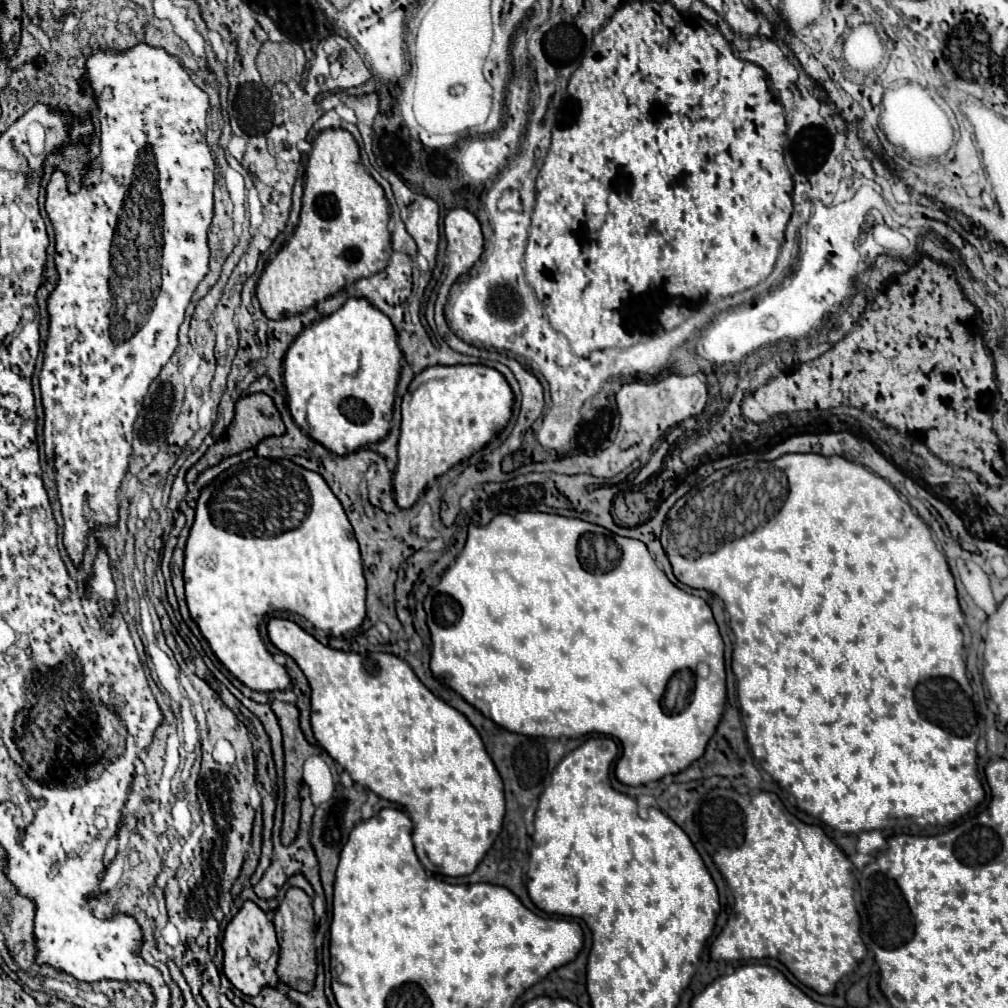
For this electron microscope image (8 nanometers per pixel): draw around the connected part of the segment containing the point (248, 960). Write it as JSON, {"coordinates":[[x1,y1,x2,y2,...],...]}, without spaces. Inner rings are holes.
{"coordinates":[[247,900,241,906,241,910,231,918,231,922,225,928,221,948,223,948,223,974,245,996,257,996,261,988,265,988,273,980,279,958,279,944,275,938,273,922,255,902]]}

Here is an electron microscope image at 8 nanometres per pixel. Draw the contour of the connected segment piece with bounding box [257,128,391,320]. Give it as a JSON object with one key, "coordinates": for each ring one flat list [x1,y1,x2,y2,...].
{"coordinates":[[341,128,323,130,307,158,301,216,293,238,257,282,257,300,265,316,279,320,287,314,305,312,343,286,381,272,391,256,387,222,389,206,383,188,361,168,353,136]]}

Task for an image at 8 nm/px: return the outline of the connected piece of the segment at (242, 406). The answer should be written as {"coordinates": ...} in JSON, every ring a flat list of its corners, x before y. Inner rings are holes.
{"coordinates":[[249,394,249,396,241,398,235,404,235,418,233,418,233,422,227,426,225,436,219,438,215,442,215,446,211,446,211,450,207,452,205,458,201,458,201,464,205,464,203,468,207,468,207,466,217,464,219,460,223,460,227,456,233,456,233,454,239,454,243,450,249,450,249,448,257,446,267,436,281,436,283,432,285,432,285,426,283,426,283,420,281,420,273,400,267,394],[209,456,213,456,211,458,213,462,209,462]]}

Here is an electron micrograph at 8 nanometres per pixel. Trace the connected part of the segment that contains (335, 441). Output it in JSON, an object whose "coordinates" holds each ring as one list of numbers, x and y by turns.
{"coordinates":[[349,298,337,312,305,328,283,358,283,384,295,424,337,456,387,436,401,350,391,320,363,298]]}

